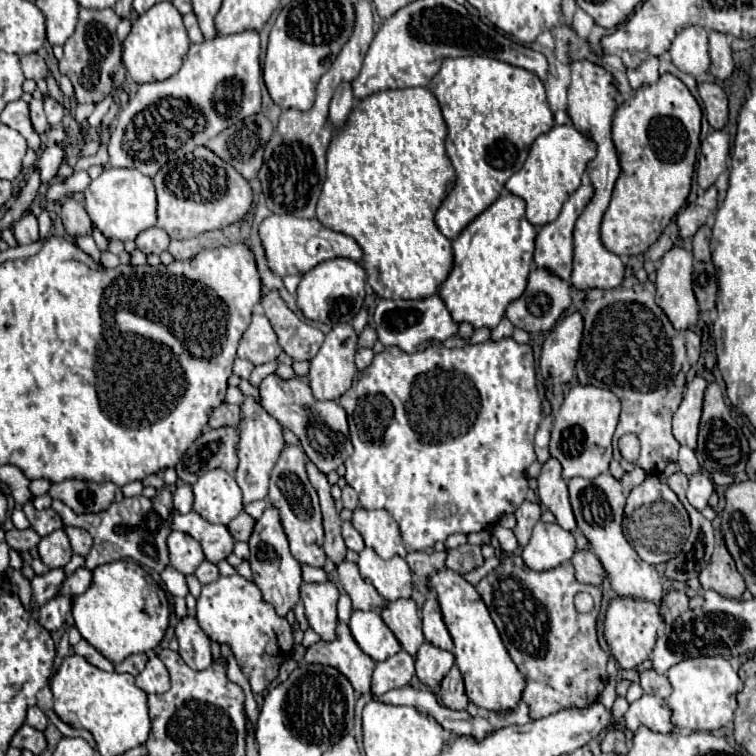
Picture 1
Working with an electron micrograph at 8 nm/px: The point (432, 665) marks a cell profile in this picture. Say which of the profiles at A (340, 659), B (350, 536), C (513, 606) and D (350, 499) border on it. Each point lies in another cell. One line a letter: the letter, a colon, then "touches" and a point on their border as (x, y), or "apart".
A: apart
B: apart
C: apart
D: apart

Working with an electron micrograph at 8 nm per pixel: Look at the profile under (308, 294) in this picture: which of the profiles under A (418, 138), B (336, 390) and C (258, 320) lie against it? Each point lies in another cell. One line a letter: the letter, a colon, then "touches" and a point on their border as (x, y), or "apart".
A: touches (365, 272)
B: touches (341, 323)
C: apart

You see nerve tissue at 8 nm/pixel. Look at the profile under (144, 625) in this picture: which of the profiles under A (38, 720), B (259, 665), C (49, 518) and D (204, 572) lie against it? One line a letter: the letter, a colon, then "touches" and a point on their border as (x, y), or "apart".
A: apart
B: apart
C: apart
D: apart

